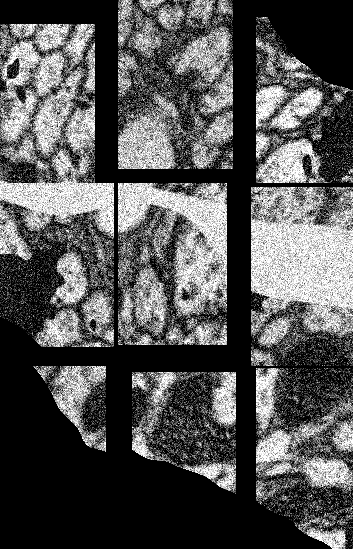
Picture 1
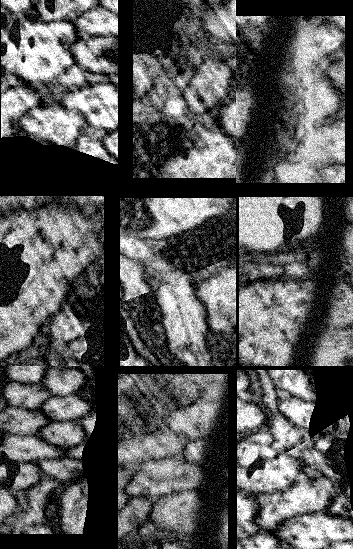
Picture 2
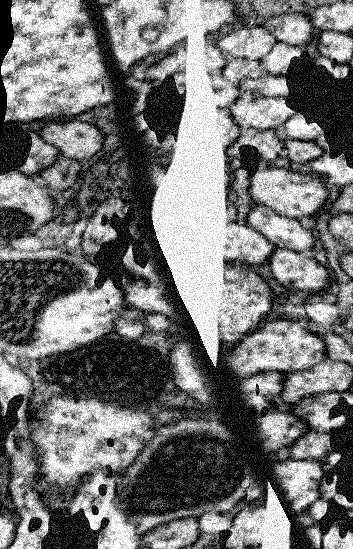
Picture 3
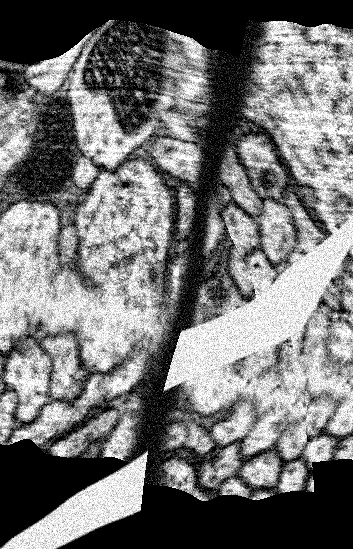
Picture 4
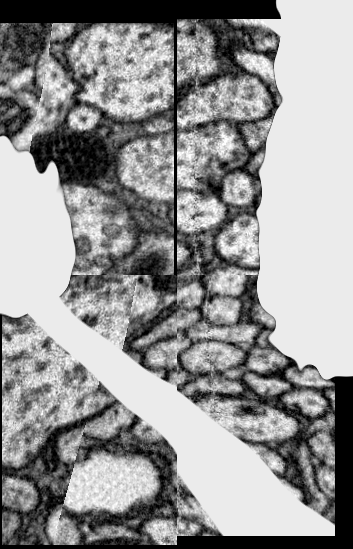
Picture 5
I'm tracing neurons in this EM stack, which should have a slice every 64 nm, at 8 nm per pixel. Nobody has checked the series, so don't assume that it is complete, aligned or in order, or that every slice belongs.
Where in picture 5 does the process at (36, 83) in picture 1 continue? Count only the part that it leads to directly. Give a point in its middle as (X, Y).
(182, 320)

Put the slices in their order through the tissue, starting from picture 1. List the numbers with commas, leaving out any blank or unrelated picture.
1, 2, 3, 4, 5

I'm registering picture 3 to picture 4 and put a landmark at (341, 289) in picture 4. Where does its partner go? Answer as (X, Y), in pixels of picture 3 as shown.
(228, 57)

